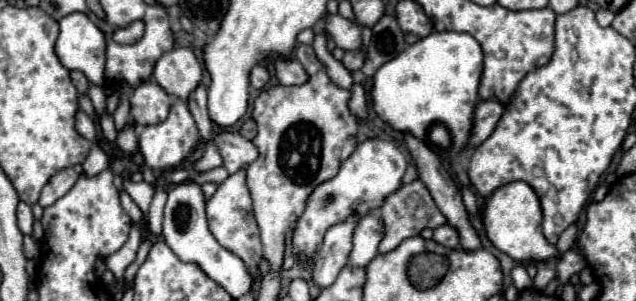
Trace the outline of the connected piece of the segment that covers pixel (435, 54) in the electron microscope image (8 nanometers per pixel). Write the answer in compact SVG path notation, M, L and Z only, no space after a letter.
M432 31L428 37L408 45L398 57L386 61L372 79L372 107L376 115L394 131L412 133L416 139L430 143L428 135L434 125L444 125L452 145L448 155L464 151L472 129L472 115L478 103L478 83L482 75L482 49L468 33Z

